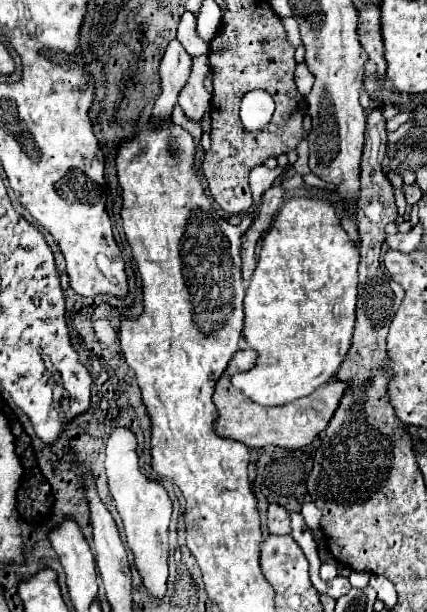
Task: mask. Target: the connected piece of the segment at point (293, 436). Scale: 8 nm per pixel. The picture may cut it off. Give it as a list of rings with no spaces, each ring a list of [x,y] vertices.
[[[239,350],[233,356],[233,360],[229,362],[225,374],[219,378],[219,382],[215,386],[215,394],[213,394],[213,402],[219,410],[219,418],[215,422],[217,434],[239,440],[249,448],[263,448],[267,444],[281,446],[281,448],[301,448],[301,446],[311,444],[313,438],[327,428],[331,416],[335,414],[335,408],[339,406],[339,400],[343,398],[343,394],[347,392],[349,386],[335,378],[335,380],[319,386],[307,398],[299,398],[285,406],[261,406],[261,404],[255,404],[253,400],[249,400],[247,396],[243,396],[241,390],[235,390],[235,386],[231,384],[231,376],[251,370],[255,366],[255,360],[257,360],[255,350]]]

